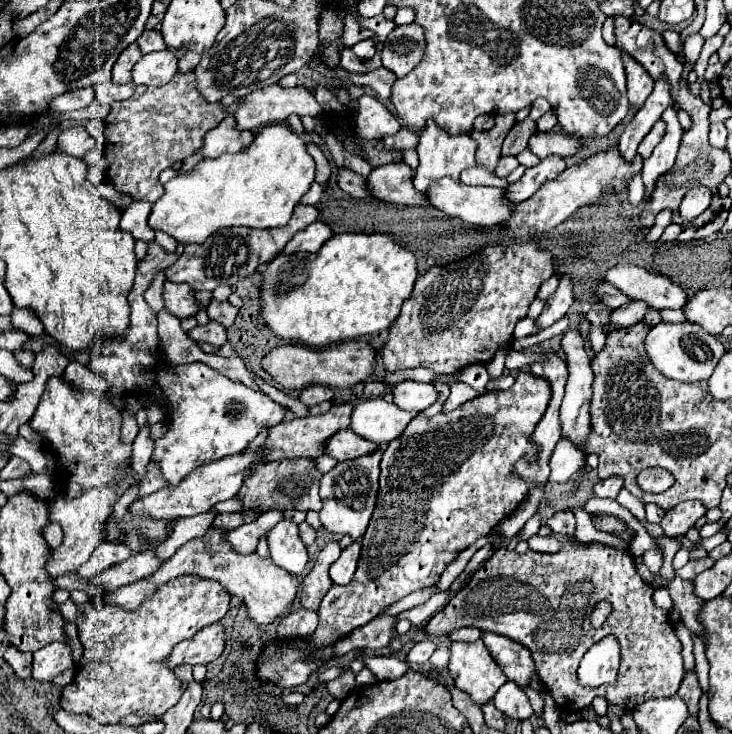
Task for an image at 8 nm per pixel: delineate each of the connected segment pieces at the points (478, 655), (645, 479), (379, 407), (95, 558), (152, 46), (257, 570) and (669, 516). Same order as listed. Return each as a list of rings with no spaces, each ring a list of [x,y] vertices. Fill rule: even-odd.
[[[482,640],[476,642],[452,642],[450,648],[450,676],[454,684],[468,692],[476,704],[486,704],[494,698],[498,688],[508,682],[496,660],[488,654]]]
[[[648,468],[648,470],[642,470],[638,474],[638,486],[640,490],[644,492],[652,492],[652,494],[658,494],[658,492],[664,492],[668,490],[670,486],[674,484],[674,478],[668,470],[664,468]]]
[[[372,398],[354,406],[350,428],[362,438],[386,446],[392,442],[392,438],[398,438],[398,434],[404,432],[404,426],[408,426],[412,418],[414,416],[410,412],[400,408],[396,410],[392,402],[386,402],[384,398]]]
[[[102,542],[102,544],[92,552],[90,560],[84,562],[84,564],[76,570],[76,576],[78,576],[82,582],[88,582],[90,578],[98,576],[100,572],[108,570],[108,568],[114,566],[114,564],[120,564],[122,560],[126,560],[126,558],[130,558],[130,556],[132,556],[130,548]],[[84,576],[90,576],[90,578],[84,578]]]
[[[144,30],[144,34],[138,38],[138,46],[142,54],[150,54],[156,50],[166,50],[166,44],[162,40],[162,34],[158,30]]]
[[[210,526],[206,530],[204,536],[194,538],[186,544],[182,544],[176,554],[166,560],[162,564],[162,568],[148,580],[140,580],[134,584],[126,584],[122,588],[110,590],[104,594],[104,600],[108,604],[118,604],[124,606],[126,610],[136,610],[144,598],[152,596],[156,592],[156,588],[172,578],[178,578],[182,574],[196,574],[200,578],[206,580],[216,580],[220,582],[228,594],[238,596],[244,600],[250,618],[258,624],[258,626],[266,626],[270,622],[274,622],[276,618],[284,616],[286,610],[292,606],[292,600],[296,596],[296,588],[298,588],[298,580],[296,576],[288,574],[286,570],[280,570],[272,558],[260,558],[256,552],[250,554],[238,554],[232,544],[226,540],[226,530],[216,530],[214,526]]]
[[[682,502],[680,506],[674,506],[672,510],[668,510],[658,526],[664,530],[666,536],[682,534],[682,532],[690,530],[698,522],[698,518],[702,518],[706,514],[706,510],[708,508],[704,508],[702,502]]]

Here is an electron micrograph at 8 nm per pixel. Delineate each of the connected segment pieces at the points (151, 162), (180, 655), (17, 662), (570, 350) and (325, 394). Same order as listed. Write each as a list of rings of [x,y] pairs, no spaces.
[[[178,72],[166,86],[138,86],[128,100],[114,102],[110,114],[104,120],[104,148],[106,182],[118,192],[128,194],[134,202],[156,202],[164,194],[158,176],[164,168],[170,168],[176,160],[186,160],[200,146],[204,136],[214,130],[226,114],[226,106],[220,102],[210,104],[196,86],[194,72]]]
[[[216,622],[200,630],[196,638],[178,642],[168,658],[168,666],[176,668],[180,664],[210,664],[224,652],[224,646],[224,624]]]
[[[8,646],[4,652],[4,660],[14,668],[18,678],[30,678],[30,668],[32,668],[30,652],[18,652],[14,650],[14,646]]]
[[[578,328],[566,330],[562,336],[562,350],[566,354],[566,366],[568,366],[568,384],[566,384],[566,396],[560,408],[560,422],[562,422],[562,436],[572,440],[578,448],[582,448],[582,442],[588,438],[590,432],[590,400],[592,400],[592,368],[590,358],[584,350],[584,338]]]
[[[306,386],[300,394],[300,400],[306,404],[306,406],[314,406],[314,404],[322,404],[326,400],[332,400],[334,398],[334,390],[328,388],[328,386]]]

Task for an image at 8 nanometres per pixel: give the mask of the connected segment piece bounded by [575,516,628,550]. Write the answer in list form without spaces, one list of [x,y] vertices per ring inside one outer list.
[[[591,516],[590,518],[576,518],[575,538],[583,543],[597,541],[603,544],[610,544],[610,546],[620,548],[620,550],[628,550],[626,542],[614,538],[612,534],[606,534],[606,532],[596,529],[592,524]]]

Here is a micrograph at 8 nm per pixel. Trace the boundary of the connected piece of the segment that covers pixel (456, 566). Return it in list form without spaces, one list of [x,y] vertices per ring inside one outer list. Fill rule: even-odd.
[[[484,536],[478,539],[475,543],[469,546],[466,550],[461,552],[456,560],[450,563],[444,570],[440,580],[438,581],[436,587],[437,592],[442,592],[447,590],[455,579],[464,571],[467,563],[470,561],[472,556],[490,542],[490,536]]]

